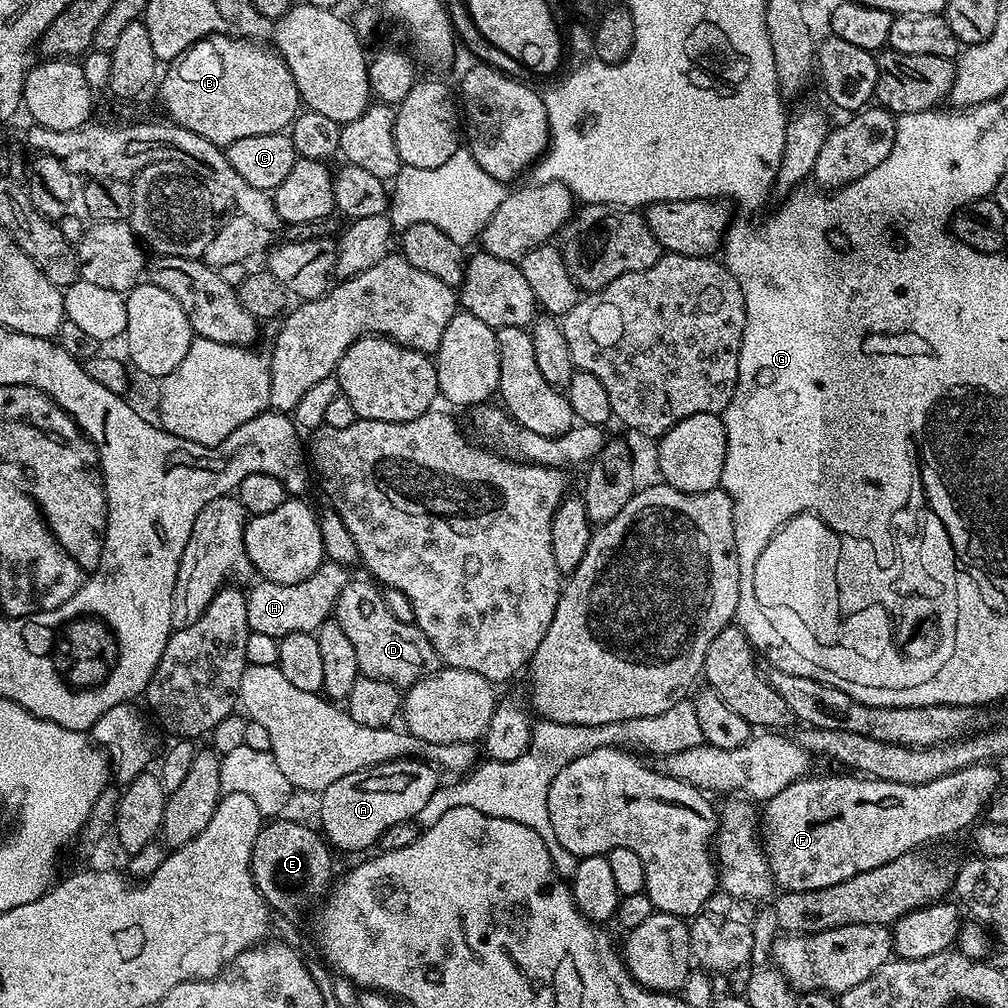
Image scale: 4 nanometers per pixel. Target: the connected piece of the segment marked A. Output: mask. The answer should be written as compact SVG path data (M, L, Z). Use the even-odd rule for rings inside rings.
M415 758L391 760L374 768L338 778L321 795L318 824L329 845L344 852L360 852L375 845L384 831L395 823L415 820L418 810L426 806L430 794L438 787L437 769Z

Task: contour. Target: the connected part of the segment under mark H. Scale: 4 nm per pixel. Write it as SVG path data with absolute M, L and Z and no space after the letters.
M325 562L302 582L283 584L257 579L257 584L246 592L246 615L250 632L270 634L277 638L295 632L315 633L333 615L338 598L349 582L348 572L349 569L343 564Z

